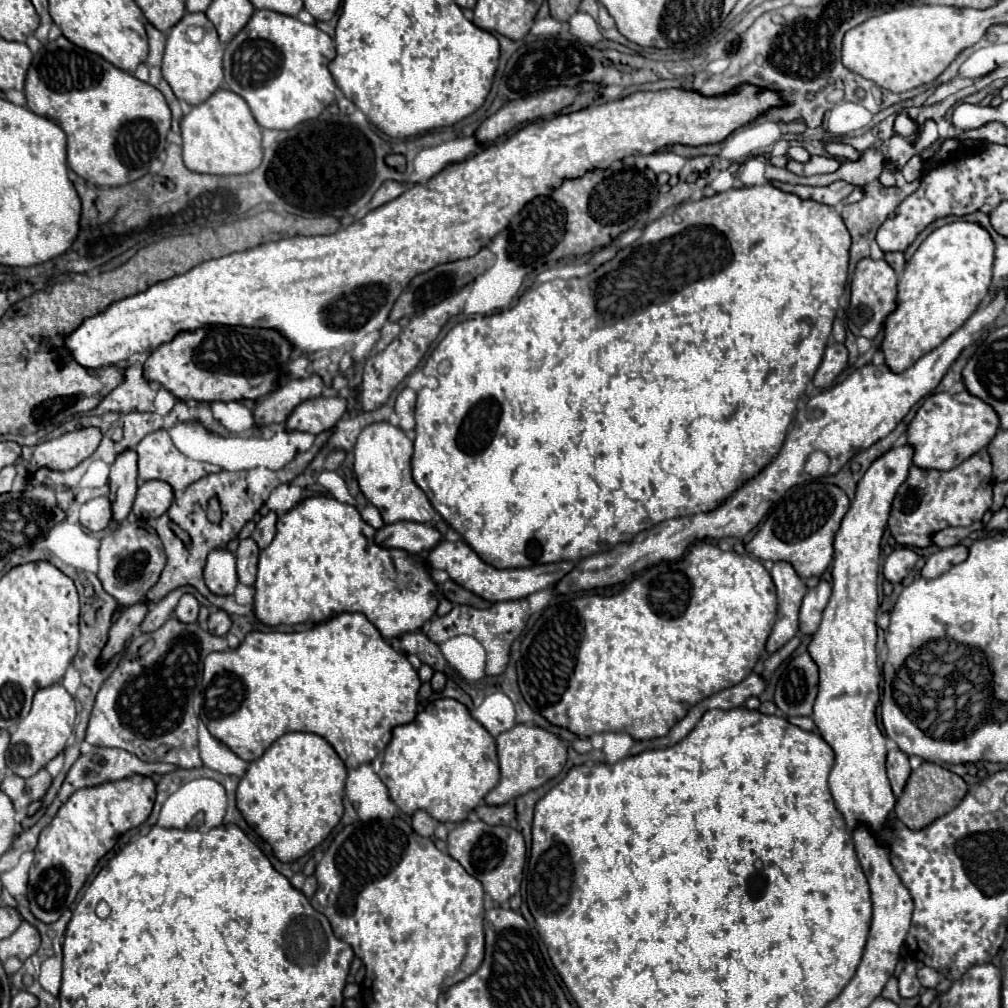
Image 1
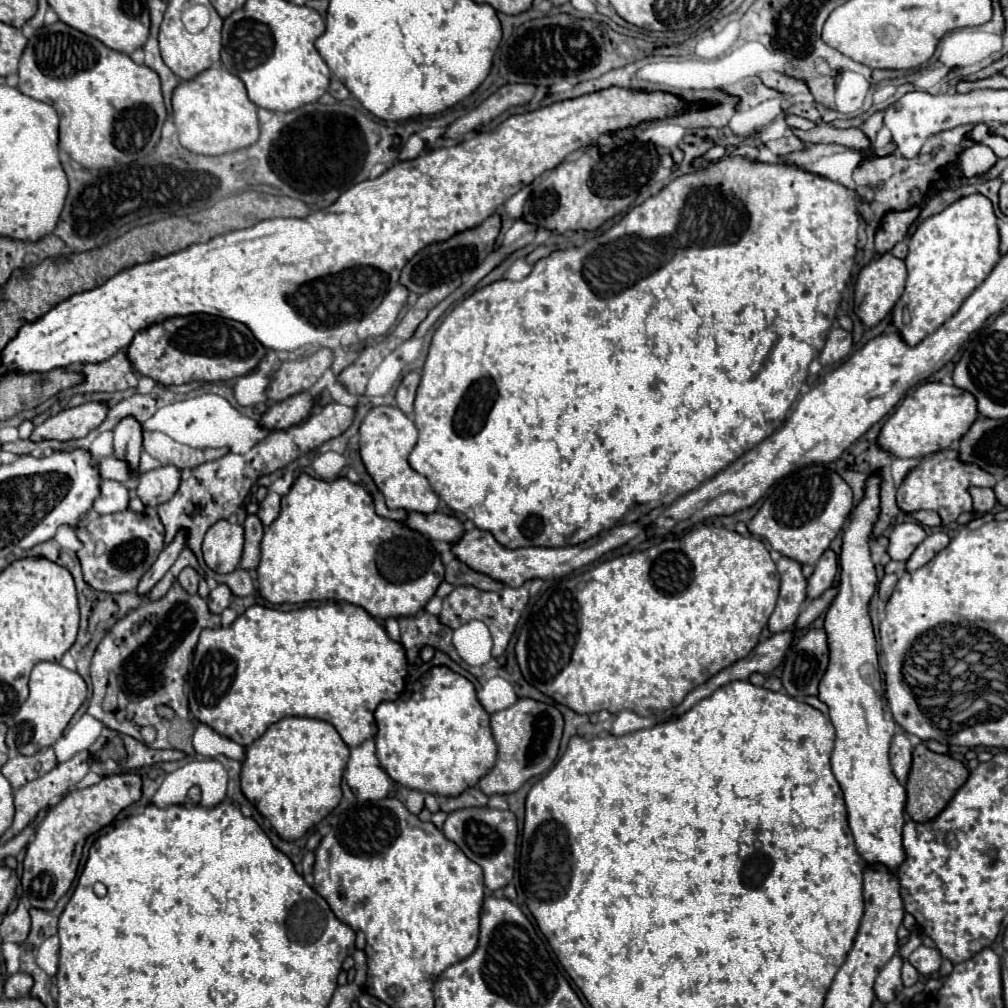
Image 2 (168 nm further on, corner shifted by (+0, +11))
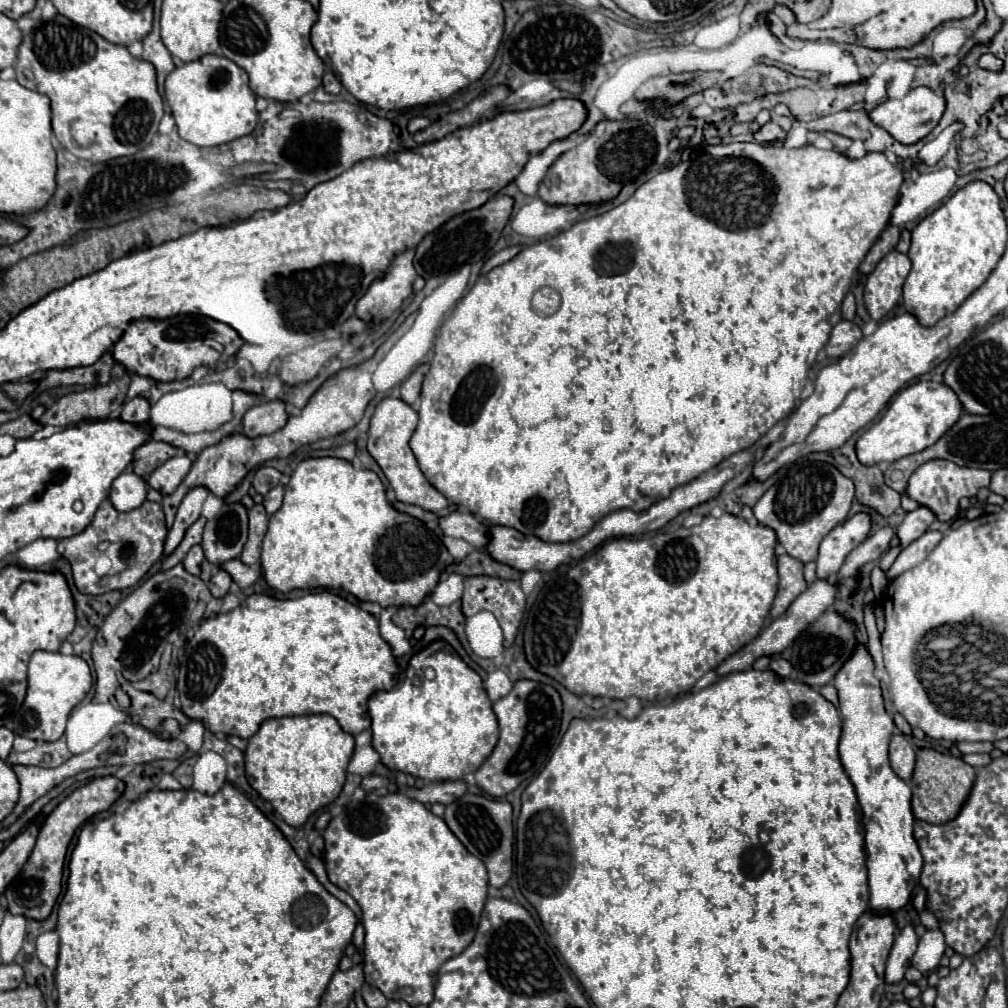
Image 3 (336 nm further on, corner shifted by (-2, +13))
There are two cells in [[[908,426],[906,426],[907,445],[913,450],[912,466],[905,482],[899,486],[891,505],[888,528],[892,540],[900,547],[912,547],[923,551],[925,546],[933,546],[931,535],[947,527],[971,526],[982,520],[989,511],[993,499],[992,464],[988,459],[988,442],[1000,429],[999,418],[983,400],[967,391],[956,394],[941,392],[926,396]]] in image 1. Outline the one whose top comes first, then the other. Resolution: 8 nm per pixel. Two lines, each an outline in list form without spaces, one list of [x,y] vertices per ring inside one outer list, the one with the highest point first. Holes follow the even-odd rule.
[[[967,391],[930,393],[916,413],[906,426],[906,436],[907,445],[914,452],[912,466],[917,468],[951,470],[975,452],[986,449],[1000,429],[995,410]]]
[[[986,449],[979,450],[970,458],[964,459],[957,466],[951,467],[951,470],[941,471],[935,469],[917,468],[911,466],[909,475],[905,482],[899,486],[895,499],[891,505],[891,511],[888,519],[888,528],[892,535],[892,540],[900,547],[912,547],[923,551],[925,546],[933,546],[931,535],[947,527],[971,526],[974,522],[982,520],[984,514],[989,511],[993,499],[992,464],[988,459]]]

